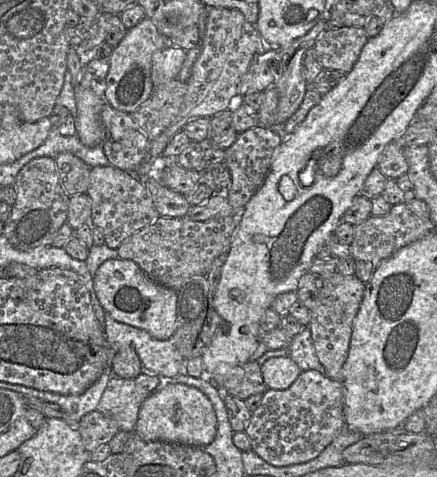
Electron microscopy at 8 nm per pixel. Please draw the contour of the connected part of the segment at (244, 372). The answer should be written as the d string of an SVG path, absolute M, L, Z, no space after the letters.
M248 361L242 366L231 368L224 376L221 388L223 393L241 399L264 393L267 386L264 382L261 366L257 361Z

